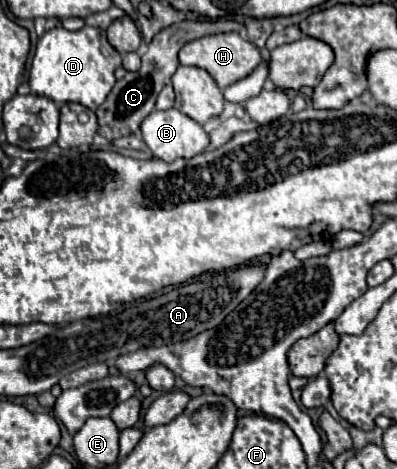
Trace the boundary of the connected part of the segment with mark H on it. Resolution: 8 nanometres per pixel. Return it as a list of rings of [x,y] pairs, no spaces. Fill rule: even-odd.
[[[229,32],[229,34],[203,36],[203,38],[187,42],[179,50],[179,62],[185,64],[185,66],[197,66],[197,68],[207,70],[213,76],[213,80],[217,82],[217,86],[223,90],[229,84],[233,84],[233,82],[245,78],[247,74],[251,74],[253,68],[261,62],[261,54],[259,54],[255,44],[251,44],[249,40],[239,36],[237,32]]]

